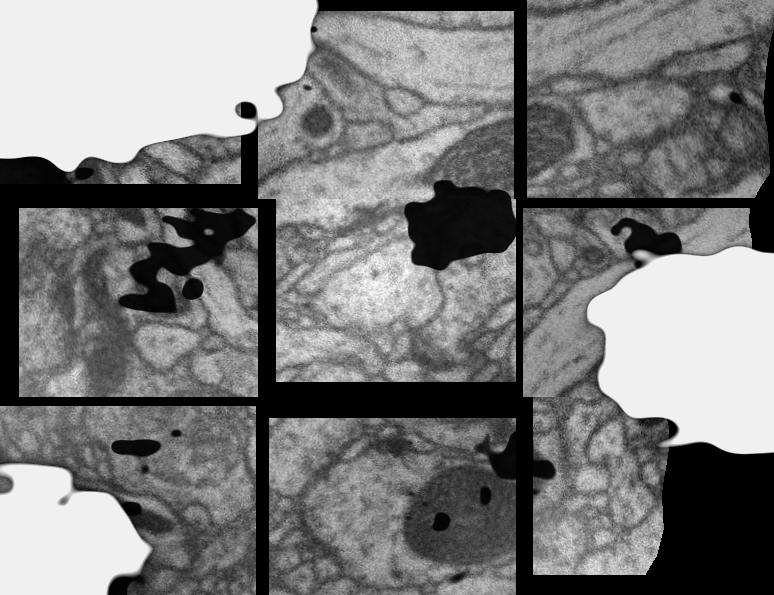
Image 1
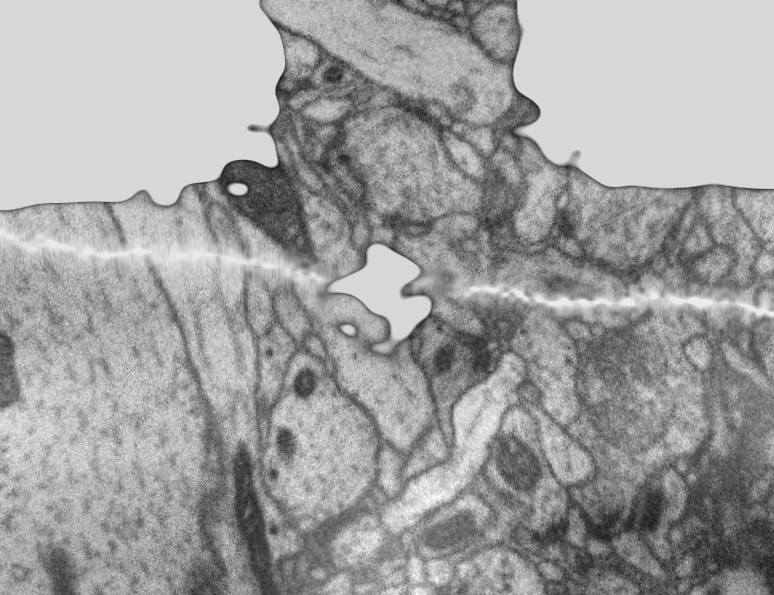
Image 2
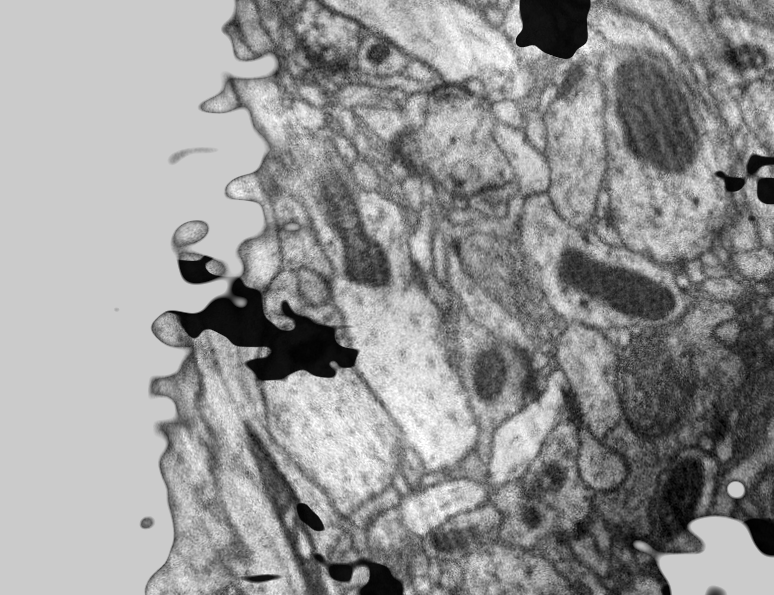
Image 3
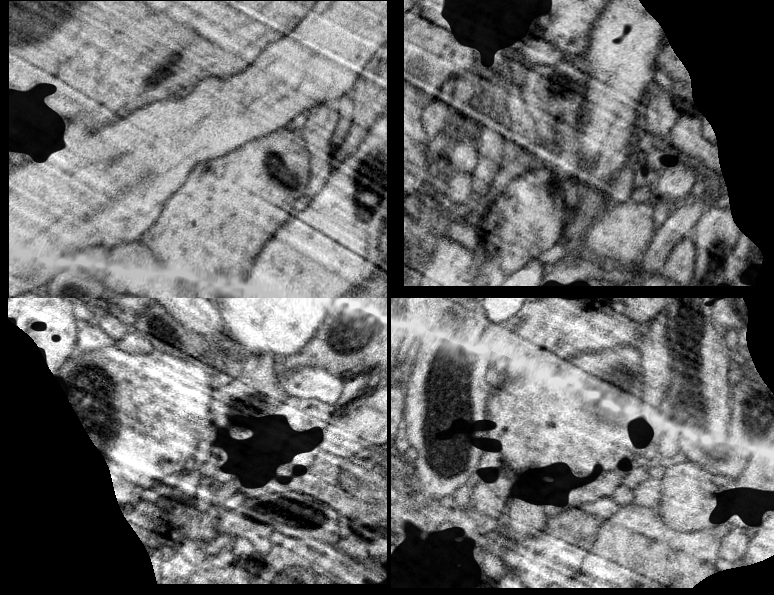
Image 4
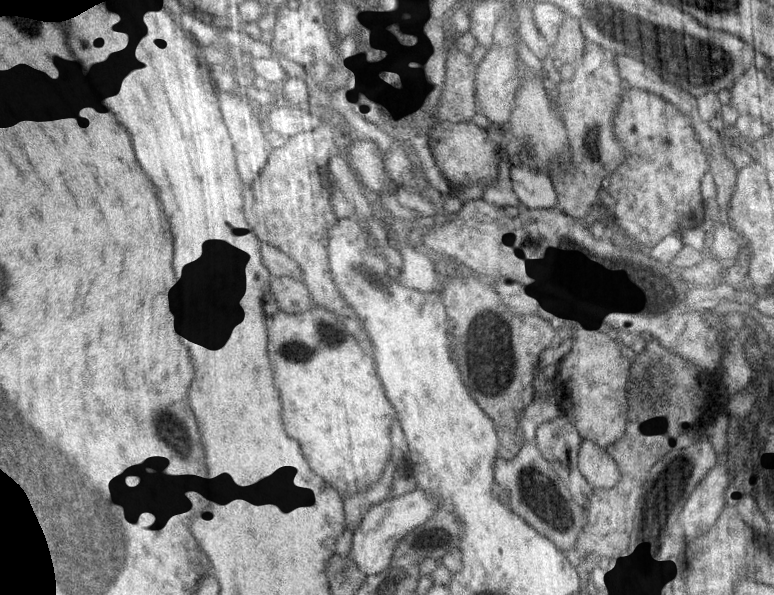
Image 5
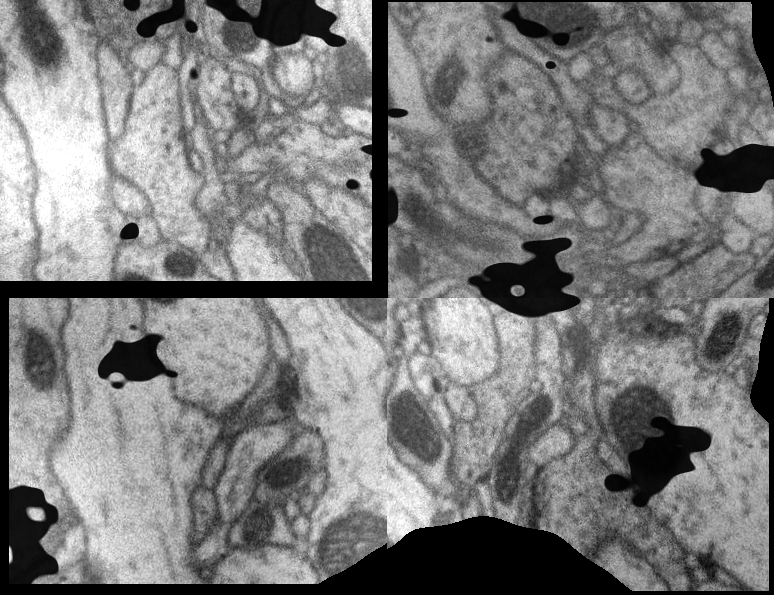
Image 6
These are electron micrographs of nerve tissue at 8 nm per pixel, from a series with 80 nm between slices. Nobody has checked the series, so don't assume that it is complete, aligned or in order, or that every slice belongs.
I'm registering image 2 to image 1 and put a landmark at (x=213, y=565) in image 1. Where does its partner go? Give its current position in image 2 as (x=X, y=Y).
(x=734, y=320)

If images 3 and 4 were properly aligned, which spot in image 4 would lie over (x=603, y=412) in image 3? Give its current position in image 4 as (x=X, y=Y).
(x=345, y=439)

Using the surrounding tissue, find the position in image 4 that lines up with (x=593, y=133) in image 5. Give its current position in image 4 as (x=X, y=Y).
(x=570, y=345)

